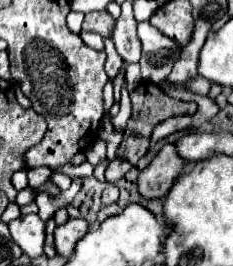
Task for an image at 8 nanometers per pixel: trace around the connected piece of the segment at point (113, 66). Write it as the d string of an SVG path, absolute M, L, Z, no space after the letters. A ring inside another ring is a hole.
M107 38L107 40L105 40L105 52L107 52L105 72L107 72L107 76L109 76L109 78L115 78L115 76L117 76L117 72L119 72L119 68L121 68L121 64L123 64L123 60L121 60L121 56L117 54L115 44L113 44L113 40L111 40L111 38Z

